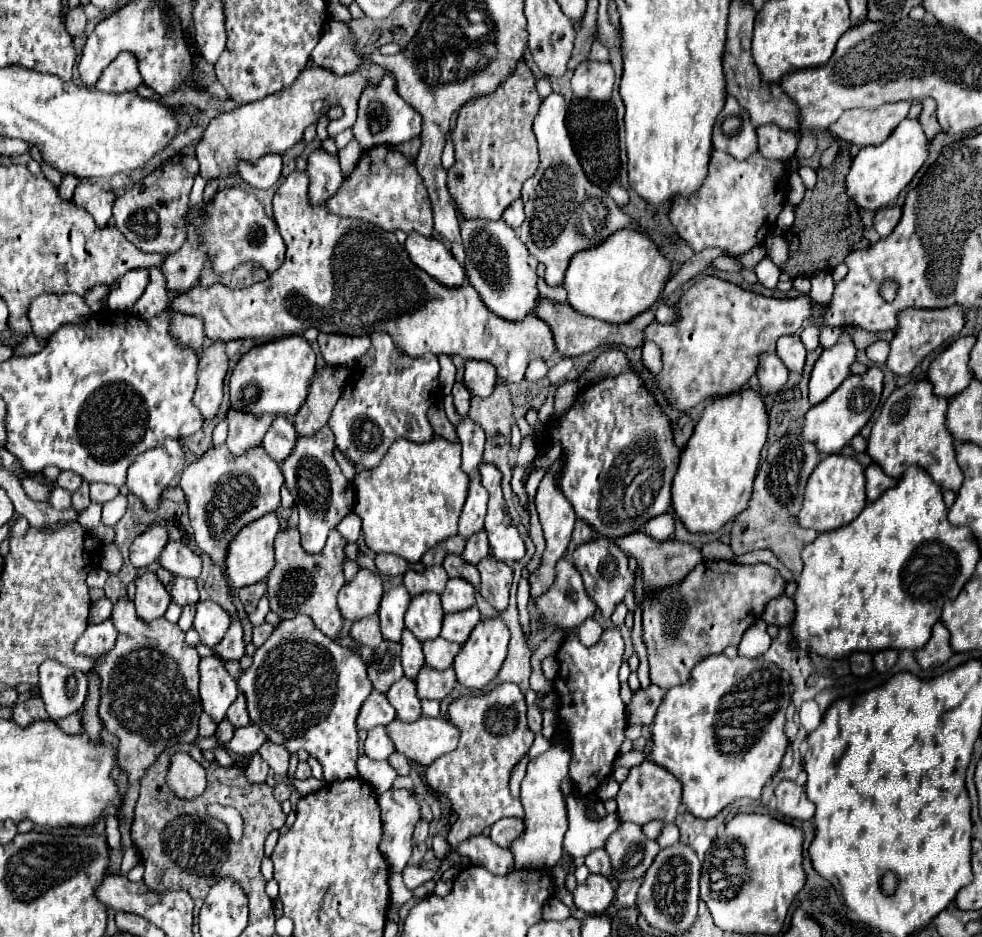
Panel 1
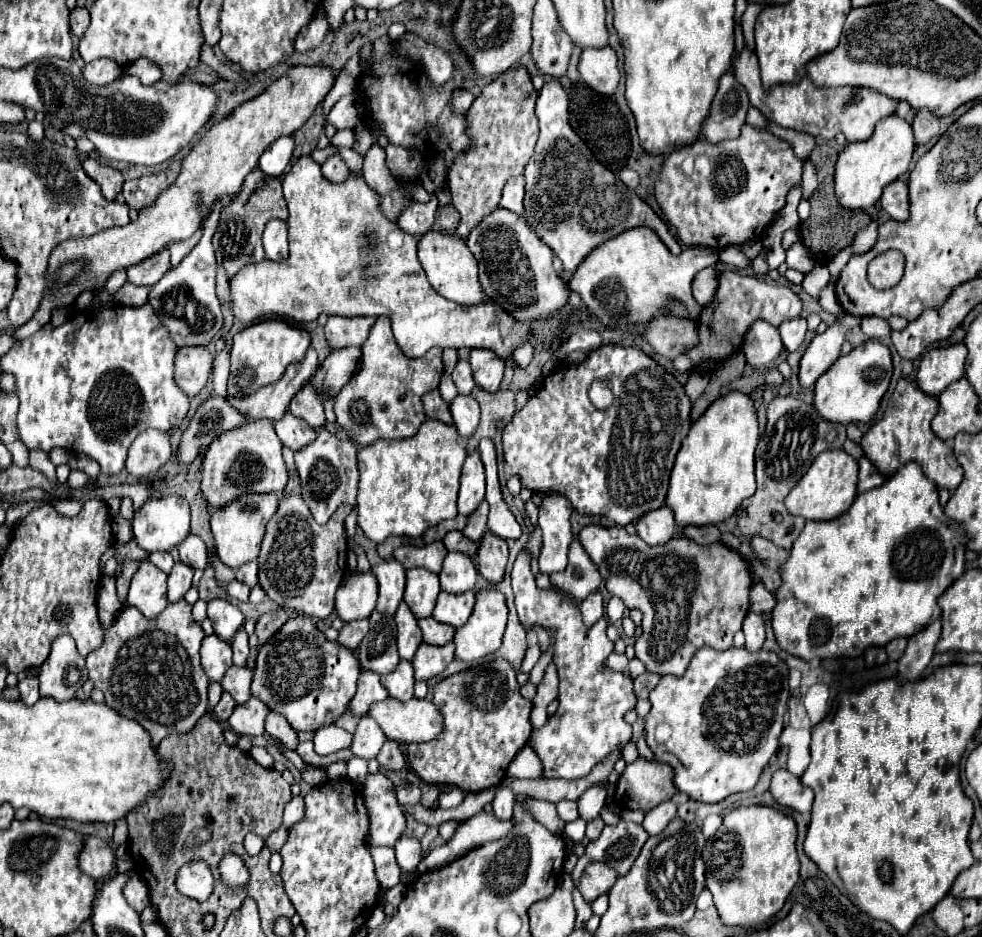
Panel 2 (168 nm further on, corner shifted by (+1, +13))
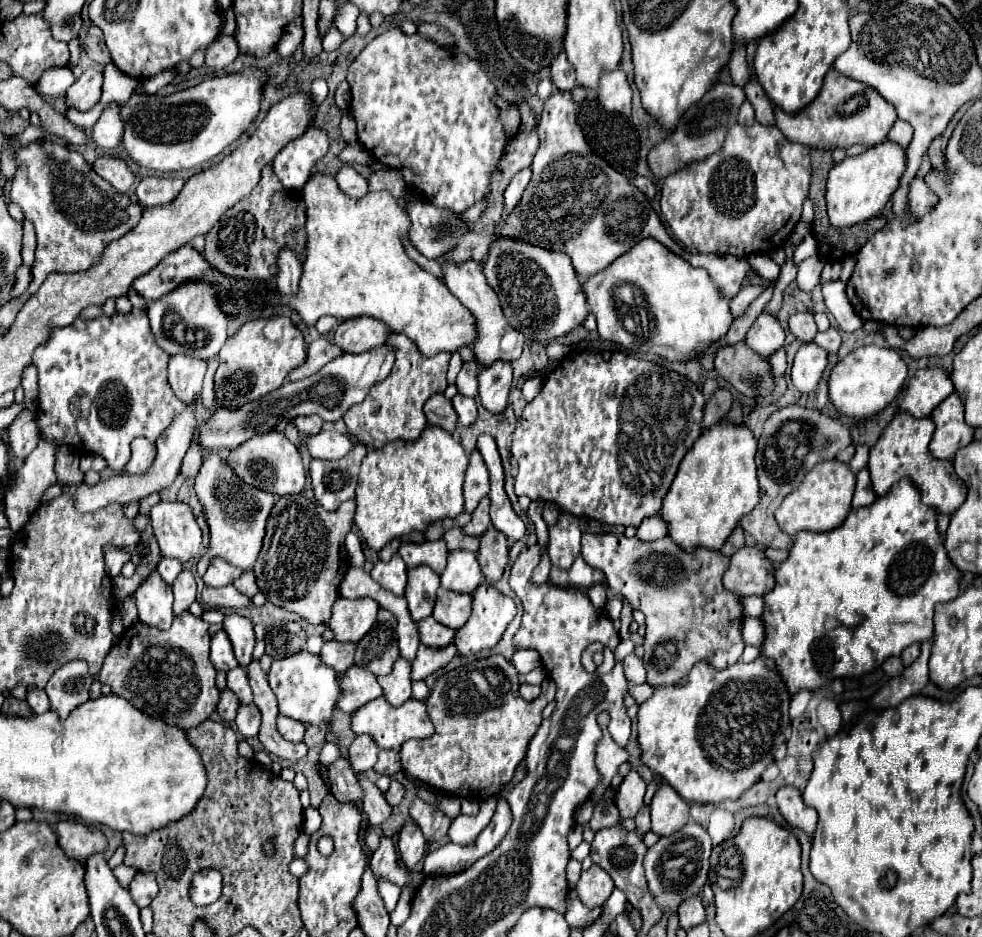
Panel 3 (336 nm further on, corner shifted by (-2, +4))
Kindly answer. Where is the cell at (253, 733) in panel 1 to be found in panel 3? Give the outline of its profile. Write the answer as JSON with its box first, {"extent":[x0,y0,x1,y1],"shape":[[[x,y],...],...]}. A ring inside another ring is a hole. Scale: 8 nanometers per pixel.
{"extent":[234,704,260,738],"shape":[[[242,704],[234,722],[244,738],[254,738],[260,730],[260,710],[256,708],[256,704]]]}

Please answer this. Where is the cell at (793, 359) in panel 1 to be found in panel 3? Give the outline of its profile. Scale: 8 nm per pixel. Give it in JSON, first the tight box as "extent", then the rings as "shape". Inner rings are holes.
{"extent":[788,312,816,344],"shape":[[[798,312],[794,316],[790,316],[790,322],[788,322],[788,330],[790,334],[800,340],[802,344],[808,344],[814,340],[816,336],[816,322],[814,322],[814,316],[810,312]]]}

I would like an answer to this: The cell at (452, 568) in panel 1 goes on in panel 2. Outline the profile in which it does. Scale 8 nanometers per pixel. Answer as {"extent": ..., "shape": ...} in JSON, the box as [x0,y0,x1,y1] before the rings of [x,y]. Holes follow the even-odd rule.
{"extent":[443,531,477,557],"shape":[[[449,531],[443,537],[443,543],[445,543],[447,551],[461,551],[461,553],[465,553],[469,557],[477,555],[477,543],[473,543],[471,539],[467,539],[461,531]]]}

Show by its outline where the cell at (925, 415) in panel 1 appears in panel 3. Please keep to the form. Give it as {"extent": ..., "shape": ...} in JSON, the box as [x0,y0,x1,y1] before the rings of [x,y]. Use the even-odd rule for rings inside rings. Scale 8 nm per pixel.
{"extent":[868,412,966,514],"shape":[[[898,412],[892,418],[892,422],[884,428],[878,442],[872,446],[868,472],[878,496],[884,496],[888,488],[900,478],[910,478],[918,486],[924,504],[936,508],[938,512],[952,514],[966,500],[966,490],[964,490],[962,480],[956,476],[952,462],[938,460],[930,454],[928,444],[930,444],[932,434],[934,434],[932,418],[914,418],[908,412]]]}

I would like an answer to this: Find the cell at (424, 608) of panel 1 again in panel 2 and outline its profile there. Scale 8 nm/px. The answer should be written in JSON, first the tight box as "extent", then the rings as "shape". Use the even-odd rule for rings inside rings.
{"extent":[405,567,439,619],"shape":[[[421,567],[407,569],[405,601],[417,619],[431,617],[437,595],[439,595],[439,575]]]}

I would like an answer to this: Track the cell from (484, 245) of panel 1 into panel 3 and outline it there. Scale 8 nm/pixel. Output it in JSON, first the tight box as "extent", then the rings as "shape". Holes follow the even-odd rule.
{"extent":[482,240,588,342],"shape":[[[496,240],[482,262],[482,272],[492,290],[496,290],[508,324],[532,342],[560,338],[582,324],[588,314],[586,296],[564,252],[528,246],[522,240]]]}

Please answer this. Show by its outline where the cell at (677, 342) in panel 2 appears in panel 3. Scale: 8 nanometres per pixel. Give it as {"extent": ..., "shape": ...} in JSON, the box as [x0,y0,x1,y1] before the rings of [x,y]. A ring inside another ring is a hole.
{"extent":[714,342,774,396],"shape":[[[744,342],[718,348],[714,354],[714,366],[716,372],[744,396],[766,396],[774,388],[768,360],[762,360],[758,354],[750,352]]]}

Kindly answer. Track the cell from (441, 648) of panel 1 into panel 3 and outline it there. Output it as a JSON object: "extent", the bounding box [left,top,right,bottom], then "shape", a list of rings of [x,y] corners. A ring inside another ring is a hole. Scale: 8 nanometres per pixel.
{"extent":[418,616,454,648],"shape":[[[432,616],[418,622],[418,632],[420,632],[420,642],[424,646],[434,646],[434,648],[444,648],[454,640],[454,630],[446,628],[444,624],[438,624]]]}

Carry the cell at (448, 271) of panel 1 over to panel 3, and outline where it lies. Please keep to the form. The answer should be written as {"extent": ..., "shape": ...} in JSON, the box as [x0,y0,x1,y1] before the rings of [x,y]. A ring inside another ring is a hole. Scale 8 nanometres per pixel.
{"extent":[440,260,522,364],"shape":[[[442,260],[440,268],[442,268],[444,284],[452,292],[452,296],[456,296],[476,318],[476,324],[478,324],[478,340],[474,344],[476,360],[482,364],[492,364],[494,360],[508,360],[508,362],[518,360],[522,354],[520,352],[520,332],[506,322],[498,296],[488,286],[488,282],[482,274],[482,266],[474,260],[466,260],[464,264],[456,264],[452,260]]]}

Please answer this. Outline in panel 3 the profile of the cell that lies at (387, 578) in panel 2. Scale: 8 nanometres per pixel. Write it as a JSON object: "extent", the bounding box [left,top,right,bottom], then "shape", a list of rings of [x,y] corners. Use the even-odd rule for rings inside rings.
{"extent":[370,554,408,596],"shape":[[[394,554],[390,562],[378,560],[370,574],[376,582],[382,584],[384,590],[392,592],[394,596],[404,596],[404,588],[406,588],[406,580],[408,580],[408,568],[406,568],[404,560],[400,558],[400,554]]]}

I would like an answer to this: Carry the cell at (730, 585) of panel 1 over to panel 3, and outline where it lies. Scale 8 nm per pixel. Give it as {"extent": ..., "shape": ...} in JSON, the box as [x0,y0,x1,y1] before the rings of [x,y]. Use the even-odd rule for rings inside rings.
{"extent":[582,534,742,686],"shape":[[[584,534],[582,536],[582,558],[604,572],[606,584],[612,594],[622,596],[630,602],[632,610],[642,610],[646,616],[646,636],[644,636],[644,666],[648,672],[650,686],[680,684],[692,666],[700,660],[710,662],[714,668],[726,668],[740,660],[742,642],[742,598],[730,592],[722,584],[722,576],[730,564],[728,556],[716,550],[696,548],[694,552],[682,550],[672,538],[656,542],[642,542],[638,538],[626,538],[624,534]]]}

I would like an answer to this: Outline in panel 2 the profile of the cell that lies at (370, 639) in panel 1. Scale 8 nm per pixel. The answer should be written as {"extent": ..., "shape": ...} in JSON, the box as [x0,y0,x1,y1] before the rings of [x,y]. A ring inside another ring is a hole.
{"extent":[337,621,369,651],"shape":[[[353,621],[353,623],[347,623],[341,631],[339,631],[339,637],[337,637],[337,643],[355,651],[355,647],[361,643],[365,631],[369,631],[369,621]]]}

